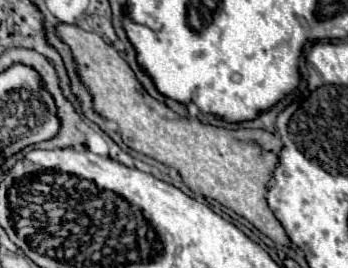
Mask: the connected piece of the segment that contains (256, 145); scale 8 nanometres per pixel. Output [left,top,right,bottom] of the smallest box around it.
[57,24,293,246]

